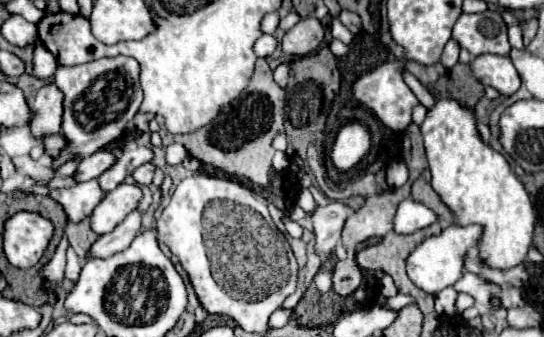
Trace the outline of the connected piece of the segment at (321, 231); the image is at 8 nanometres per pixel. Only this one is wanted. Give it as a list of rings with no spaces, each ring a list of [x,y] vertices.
[[[330,202],[328,206],[316,208],[312,212],[314,234],[316,234],[314,250],[320,258],[326,258],[334,252],[348,214],[350,214],[350,208],[342,202]]]

